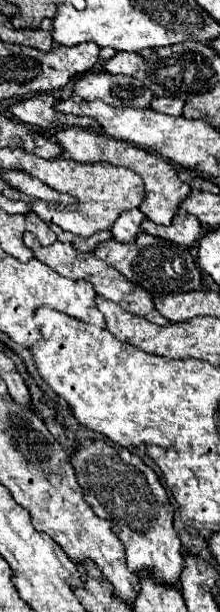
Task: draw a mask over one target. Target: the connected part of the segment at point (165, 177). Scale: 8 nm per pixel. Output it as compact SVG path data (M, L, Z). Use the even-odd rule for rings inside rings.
M68 127L68 129L62 129L60 133L56 133L56 139L58 143L62 145L64 149L64 155L68 159L74 159L78 163L92 163L92 161L106 161L106 163L112 163L112 165L122 165L122 167L130 167L132 171L136 171L144 183L146 183L146 199L142 203L142 211L146 213L146 217L154 223L160 223L160 225L168 225L172 221L172 217L178 213L180 209L180 203L186 199L186 195L190 193L190 185L180 181L178 177L178 169L174 167L174 163L162 159L160 155L156 153L150 153L146 149L140 149L136 145L130 145L126 141L118 141L118 139L112 139L112 137L106 137L106 135L98 135L98 133L92 133L88 129L80 129L80 127Z

